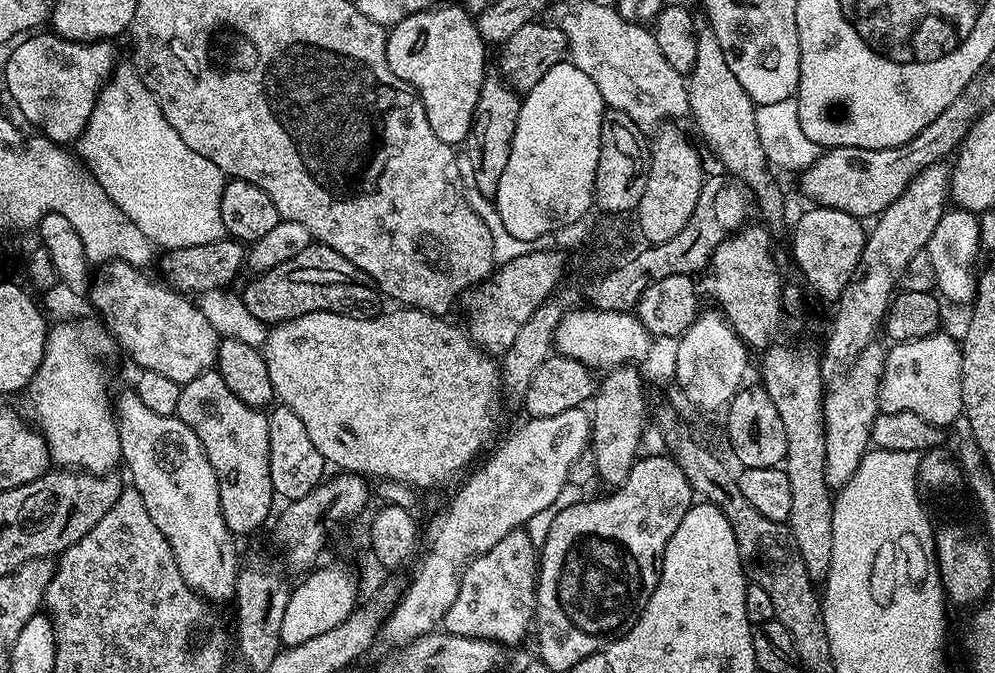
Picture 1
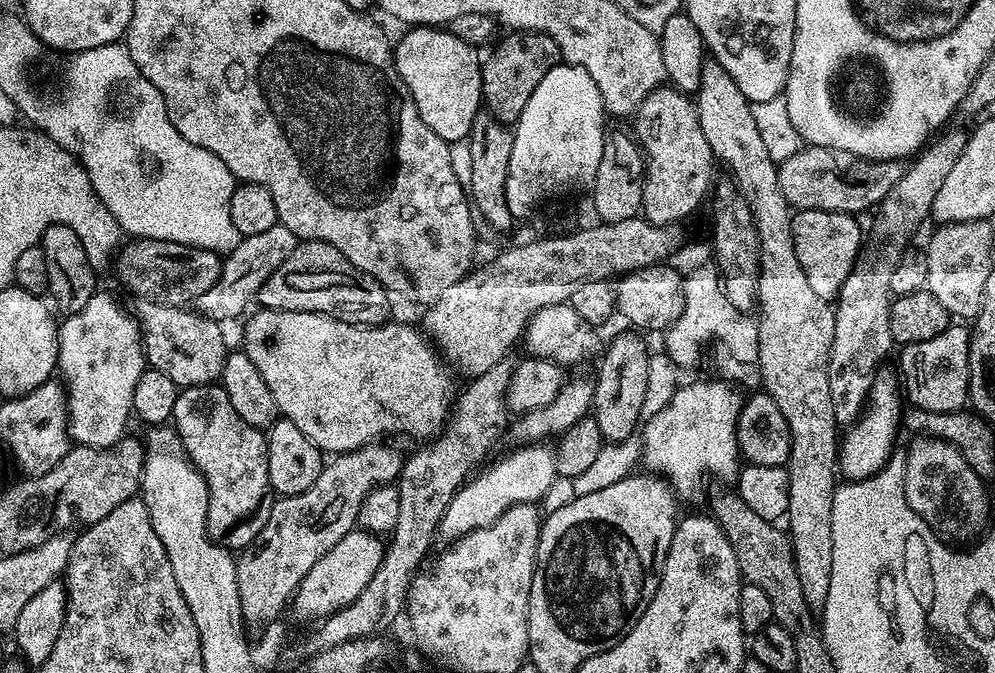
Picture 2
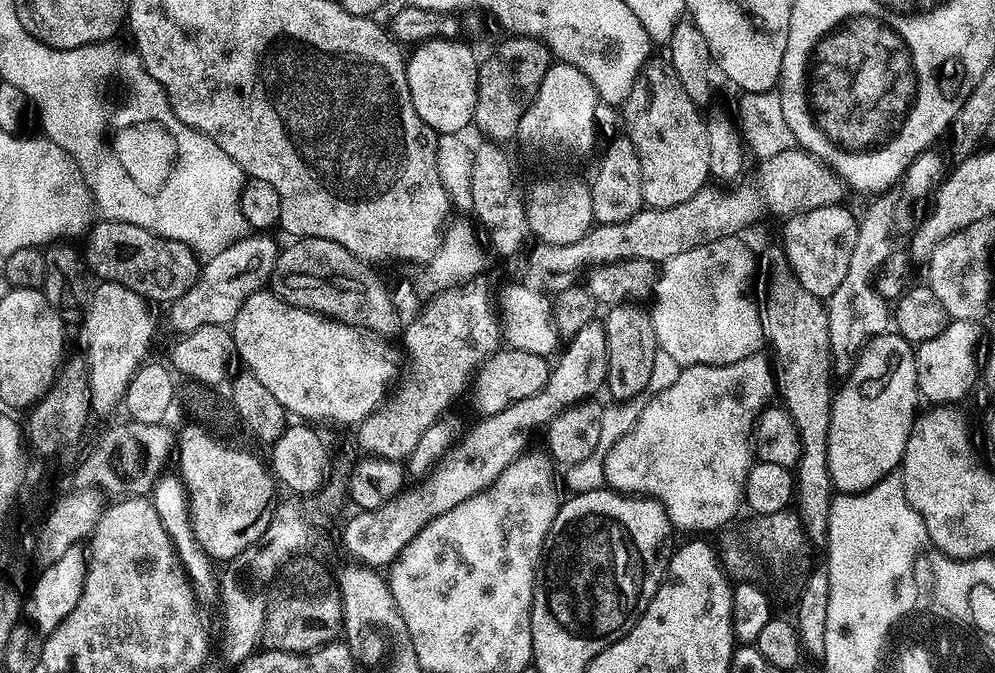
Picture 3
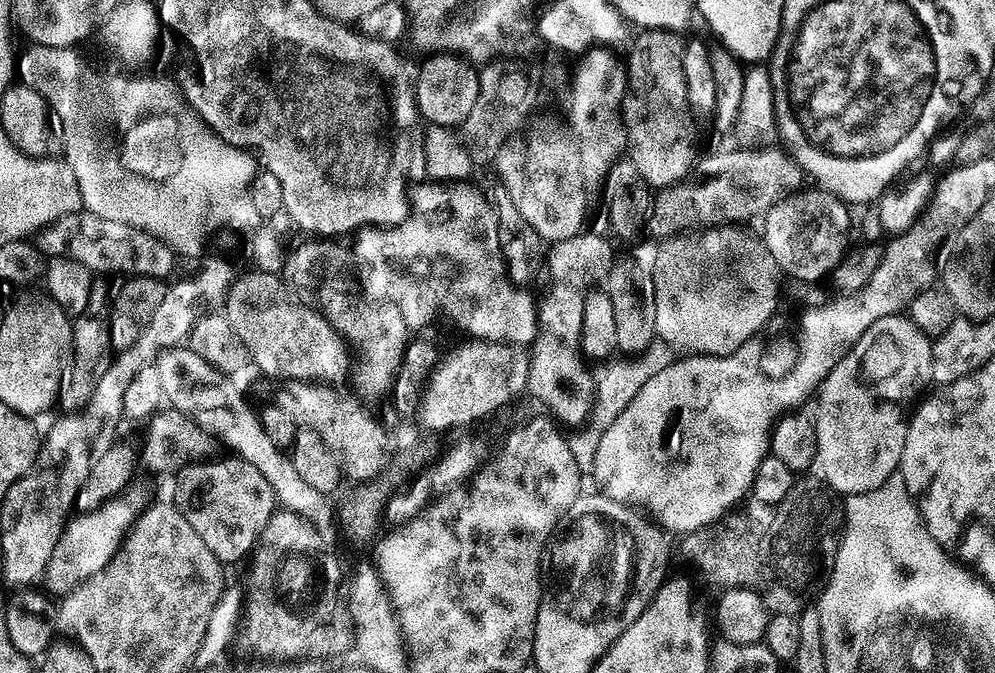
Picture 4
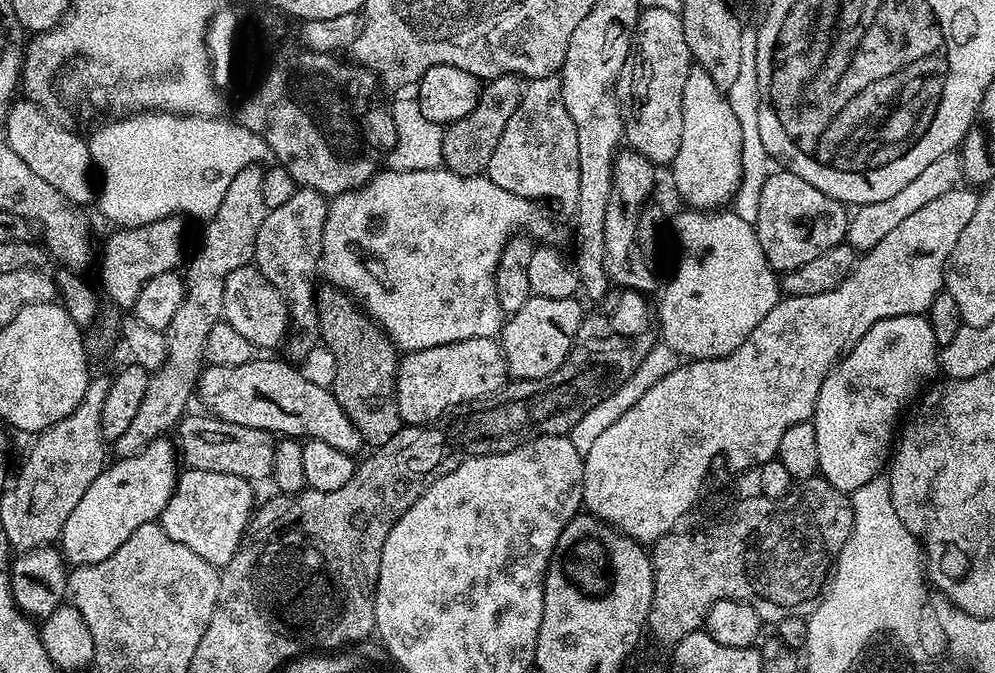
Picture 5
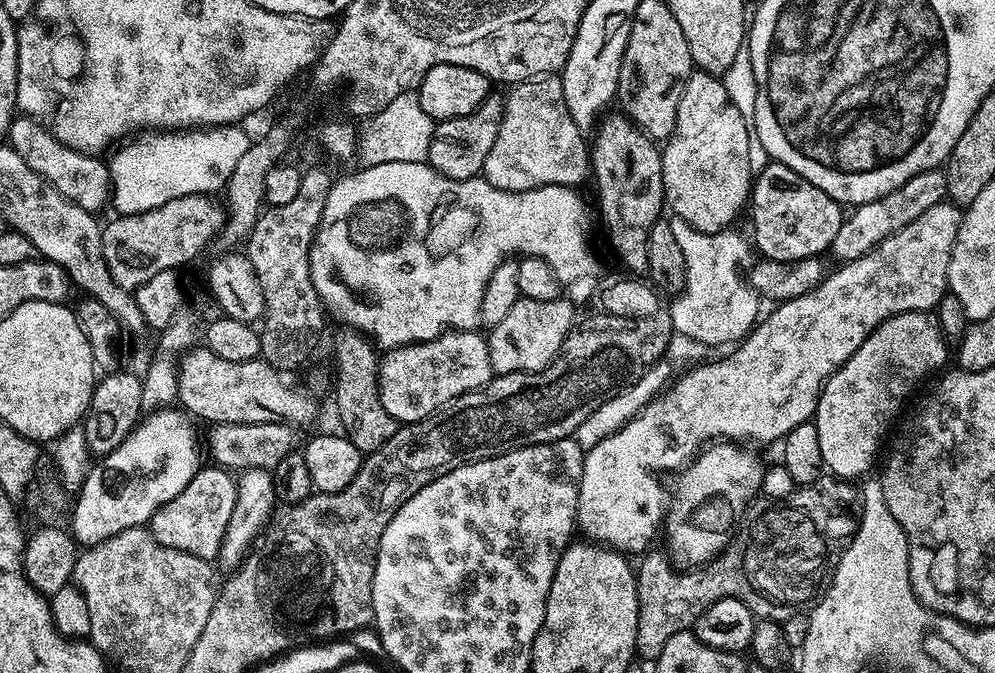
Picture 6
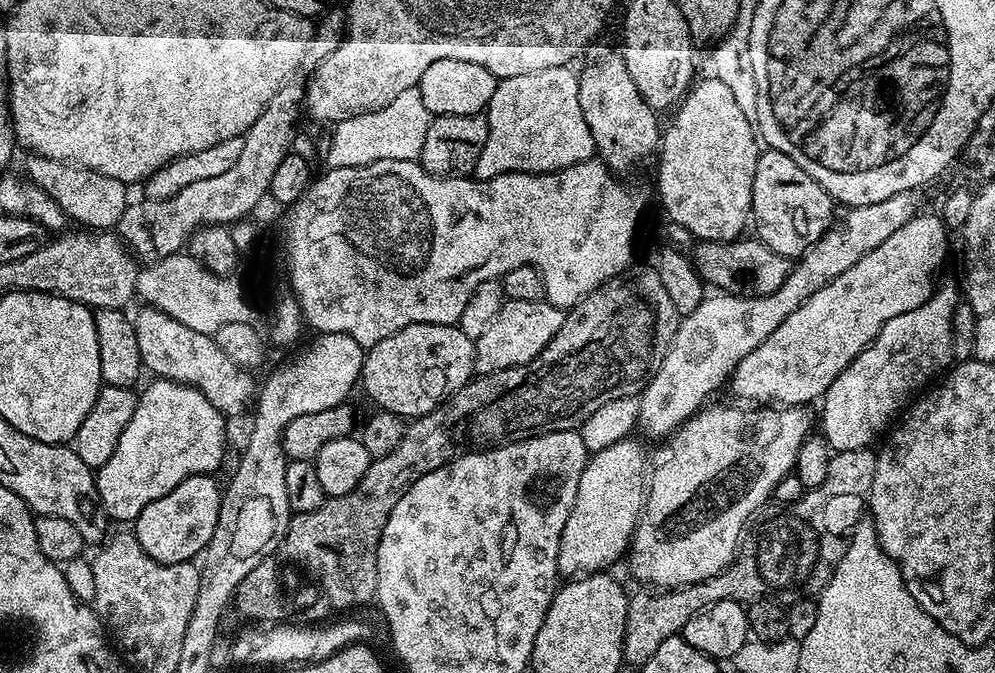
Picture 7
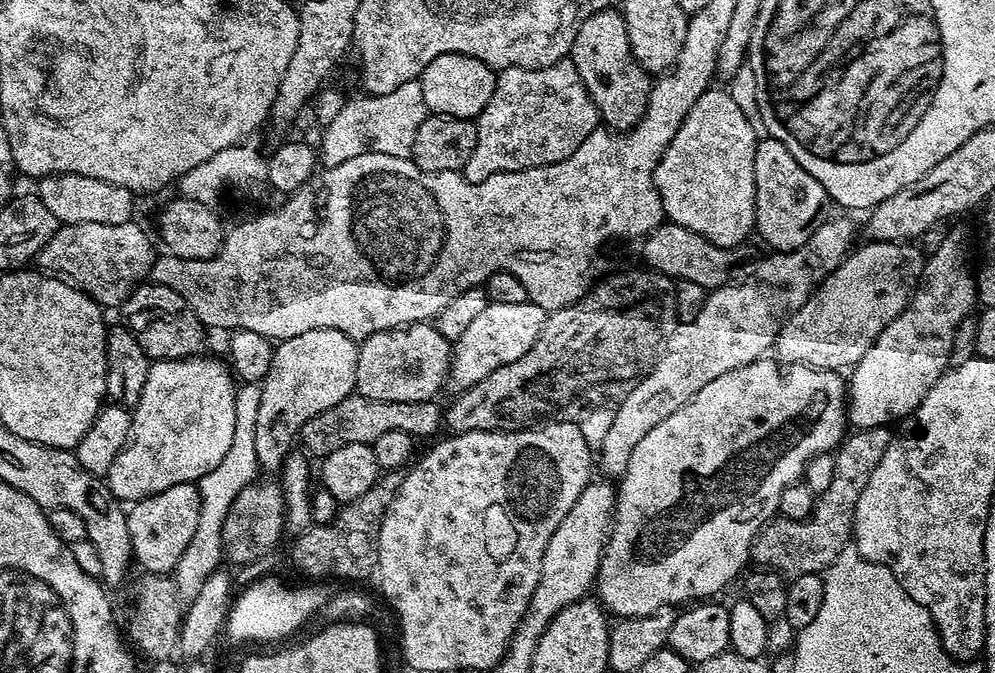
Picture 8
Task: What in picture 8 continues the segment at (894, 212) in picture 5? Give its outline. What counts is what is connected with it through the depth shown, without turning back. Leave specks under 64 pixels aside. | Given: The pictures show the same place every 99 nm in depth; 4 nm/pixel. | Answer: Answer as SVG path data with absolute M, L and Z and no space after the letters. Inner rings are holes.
M833 215L825 220L801 248L792 252L773 251L752 272L752 280L744 280L723 284L720 288L709 291L706 298L706 306L702 306L698 318L694 322L685 324L677 323L668 343L665 344L660 359L656 365L648 371L648 375L637 380L634 390L626 394L626 398L619 401L614 408L614 422L610 424L610 431L606 434L602 446L598 449L598 468L608 476L619 478L623 476L626 466L630 466L630 454L634 454L634 446L662 422L662 418L670 418L674 410L686 406L702 386L714 382L714 378L722 378L722 374L730 374L730 370L738 370L750 362L767 357L773 351L778 334L782 330L785 320L794 315L806 301L812 297L812 293L819 288L821 282L853 251L852 239L856 236L856 224L851 220L851 215Z

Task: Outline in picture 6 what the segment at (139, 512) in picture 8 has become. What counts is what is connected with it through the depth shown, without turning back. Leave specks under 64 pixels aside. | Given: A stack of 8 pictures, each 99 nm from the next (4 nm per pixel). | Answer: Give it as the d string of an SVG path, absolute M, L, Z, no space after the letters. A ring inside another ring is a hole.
M219 466L211 467L201 467L200 472L190 478L190 486L186 486L186 490L178 494L178 498L170 498L170 502L159 508L150 521L152 537L159 544L182 550L186 554L194 554L209 562L215 561L220 555L226 522L230 522L236 497L233 473Z

